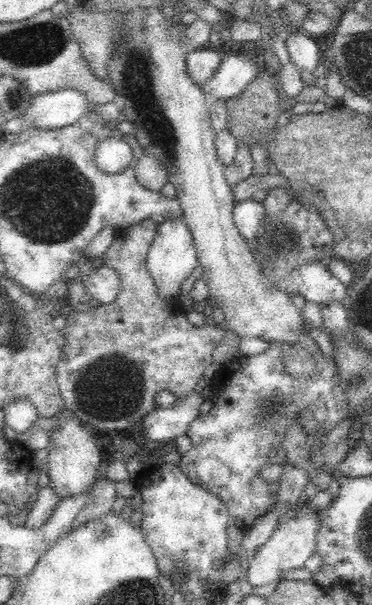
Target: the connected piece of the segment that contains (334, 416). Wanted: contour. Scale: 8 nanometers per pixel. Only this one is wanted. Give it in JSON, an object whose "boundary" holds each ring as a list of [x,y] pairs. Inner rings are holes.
{"boundary":[[[313,335],[305,336],[301,338],[298,342],[294,343],[293,346],[299,349],[305,349],[309,351],[316,361],[316,370],[306,377],[294,377],[284,371],[284,355],[290,349],[284,343],[269,343],[268,349],[261,353],[260,355],[252,355],[252,357],[245,357],[242,355],[236,355],[231,360],[224,362],[219,370],[213,375],[209,381],[211,387],[209,399],[213,402],[212,408],[206,415],[198,416],[190,425],[186,431],[186,434],[191,439],[192,448],[185,454],[181,455],[180,462],[178,466],[184,472],[184,475],[188,476],[192,480],[192,483],[201,485],[204,489],[211,491],[214,495],[217,495],[224,503],[227,509],[227,514],[229,517],[229,526],[236,526],[241,530],[248,530],[252,525],[254,525],[255,520],[260,516],[267,513],[268,510],[272,509],[272,503],[274,503],[274,494],[268,490],[268,482],[259,474],[260,467],[265,463],[269,462],[268,457],[274,454],[274,451],[281,447],[282,440],[285,436],[285,431],[287,427],[294,421],[300,422],[299,413],[302,409],[307,408],[310,410],[314,418],[318,421],[314,429],[305,426],[309,435],[314,435],[315,433],[324,433],[327,429],[332,429],[336,423],[340,423],[340,420],[346,420],[350,416],[350,407],[348,405],[348,400],[346,400],[346,392],[341,391],[341,385],[338,383],[338,368],[336,368],[336,361],[334,357],[323,355],[318,347],[316,341],[313,339]]]}

